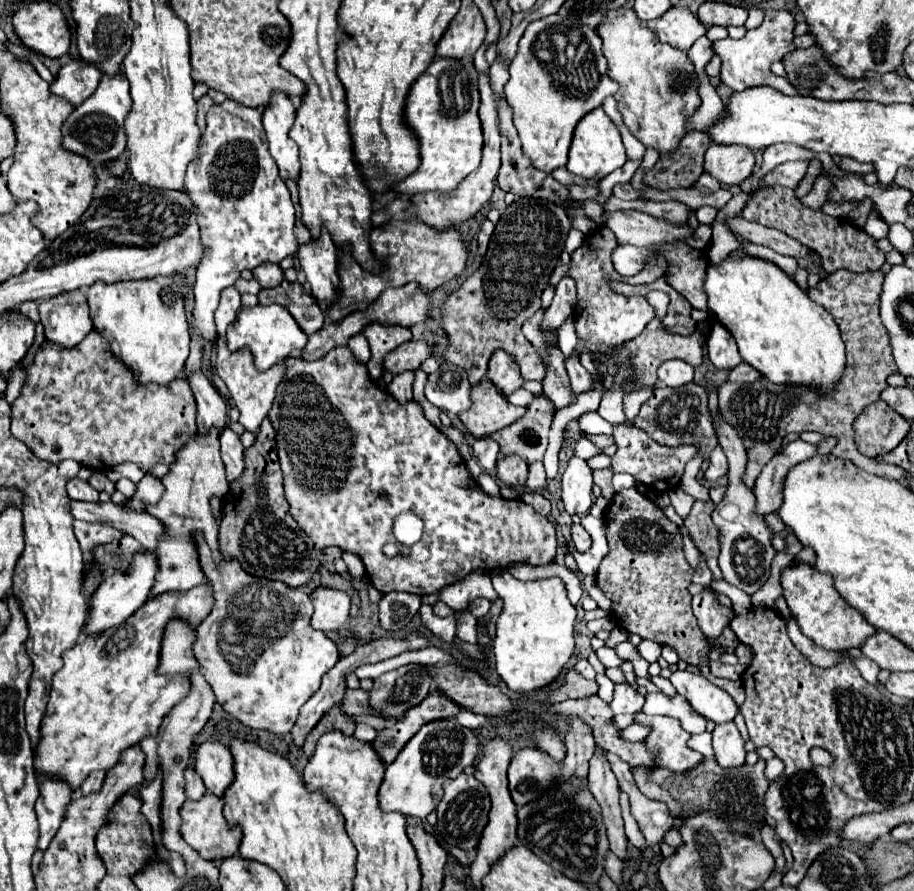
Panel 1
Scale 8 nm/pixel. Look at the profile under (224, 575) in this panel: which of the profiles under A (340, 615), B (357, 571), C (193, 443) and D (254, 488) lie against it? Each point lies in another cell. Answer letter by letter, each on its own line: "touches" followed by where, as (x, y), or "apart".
A: touches (311, 616)
B: apart
C: touches (210, 552)
D: touches (255, 576)

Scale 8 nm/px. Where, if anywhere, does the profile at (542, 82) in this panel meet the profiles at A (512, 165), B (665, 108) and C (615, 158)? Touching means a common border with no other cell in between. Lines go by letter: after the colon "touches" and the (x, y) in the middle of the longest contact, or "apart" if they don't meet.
A: touches (515, 126)
B: touches (606, 62)
C: touches (574, 132)

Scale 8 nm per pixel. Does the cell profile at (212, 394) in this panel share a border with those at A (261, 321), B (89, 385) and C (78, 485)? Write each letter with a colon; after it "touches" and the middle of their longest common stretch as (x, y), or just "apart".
A: apart
B: touches (194, 400)
C: apart

